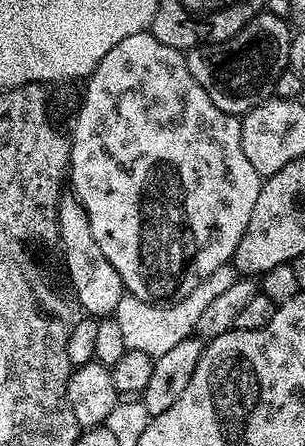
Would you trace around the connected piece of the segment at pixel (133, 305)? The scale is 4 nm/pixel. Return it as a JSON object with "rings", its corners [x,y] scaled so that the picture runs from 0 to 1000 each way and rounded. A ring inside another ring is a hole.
{"rings":[[[748,592],[711,601],[711,610],[698,610],[698,619],[672,619],[672,628],[659,628],[659,637],[646,637],[646,646],[633,646],[633,655],[620,655],[620,664],[557,682],[479,677],[449,664],[407,657],[403,670],[384,682],[370,711],[387,733],[397,735],[416,783],[475,789],[502,805],[541,798],[541,789],[554,789],[554,780],[593,771],[593,762],[630,756],[659,700],[672,700],[672,691],[685,691],[685,682],[711,664],[751,655],[751,646],[764,646],[770,630],[777,630],[777,608],[767,594]]]}

